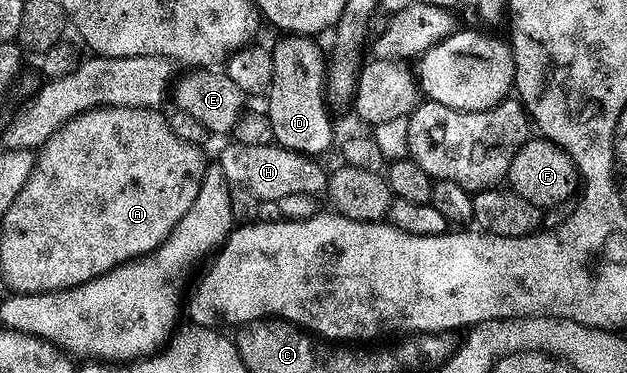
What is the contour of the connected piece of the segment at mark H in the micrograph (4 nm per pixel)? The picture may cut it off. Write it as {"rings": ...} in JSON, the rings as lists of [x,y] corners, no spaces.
{"rings":[[[239,141],[222,148],[217,163],[228,183],[245,189],[263,201],[279,201],[286,195],[313,193],[320,195],[326,191],[328,171],[323,170],[320,161],[300,152],[289,151],[274,143],[257,146]]]}

